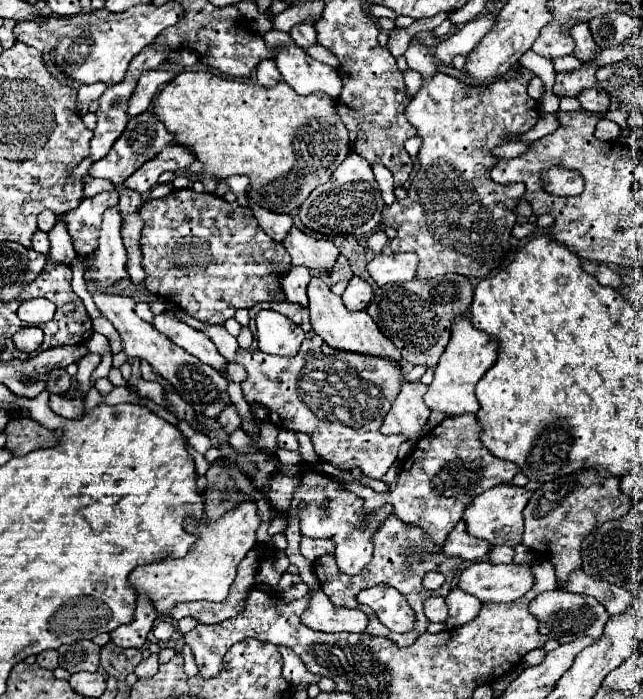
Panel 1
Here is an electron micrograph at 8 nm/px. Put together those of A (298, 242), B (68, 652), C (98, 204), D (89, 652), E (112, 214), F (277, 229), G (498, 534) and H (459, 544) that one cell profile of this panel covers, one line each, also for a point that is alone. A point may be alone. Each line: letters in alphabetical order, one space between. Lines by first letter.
A
B D
C
E
F
G
H

